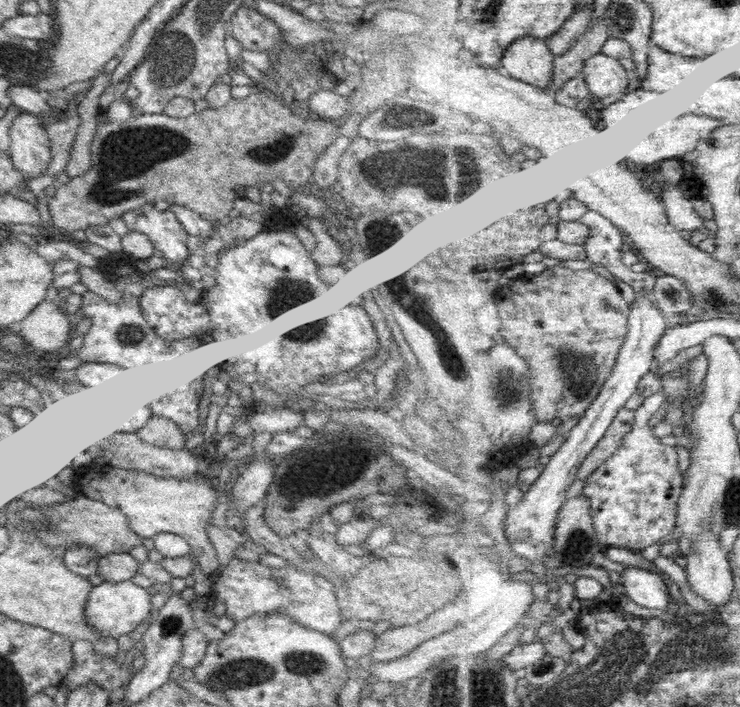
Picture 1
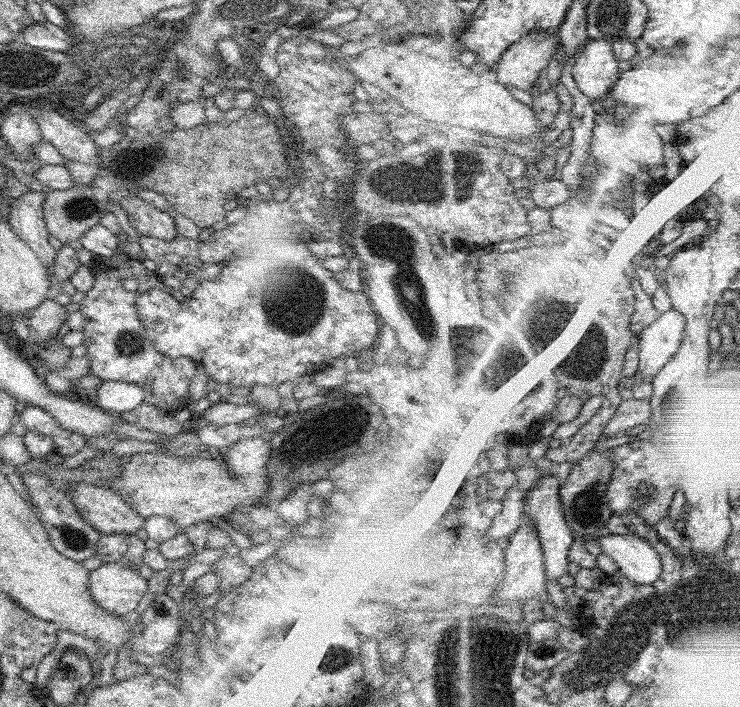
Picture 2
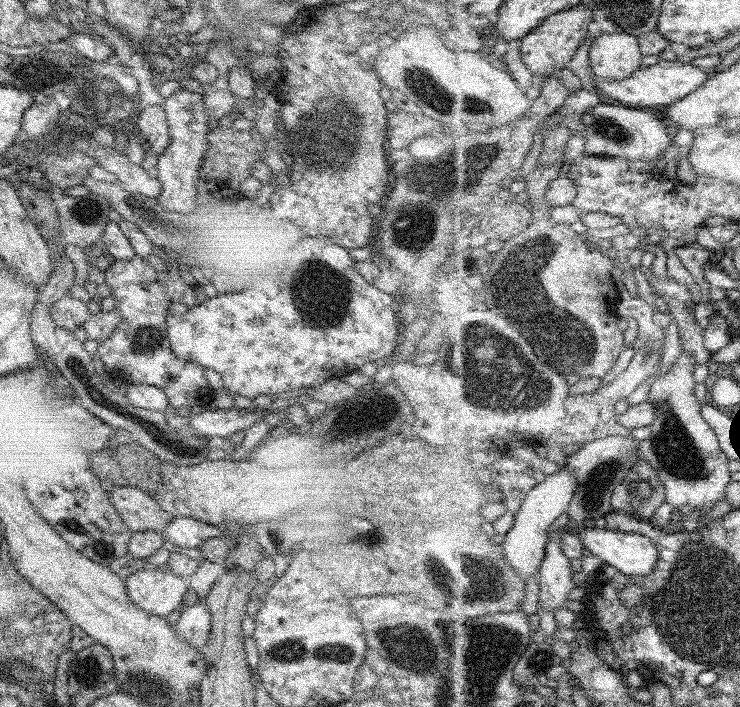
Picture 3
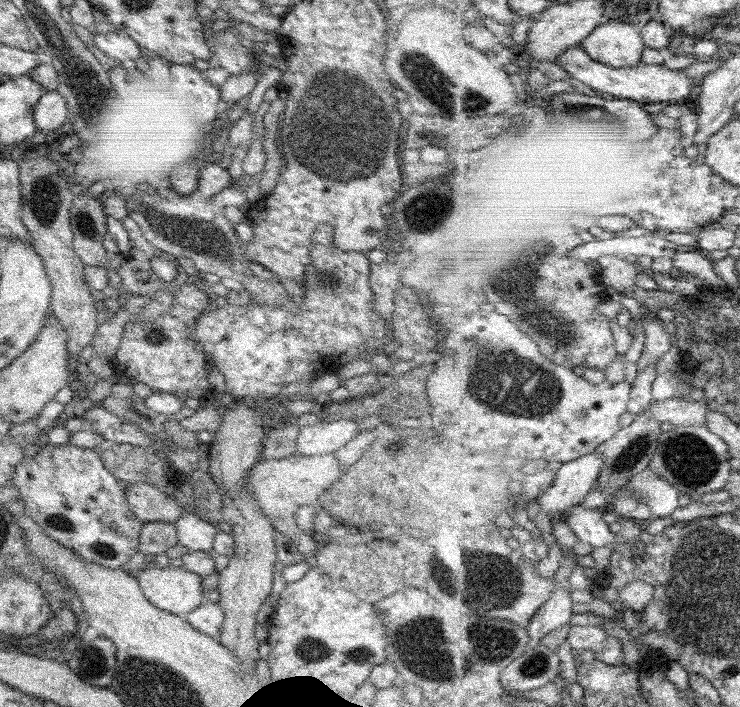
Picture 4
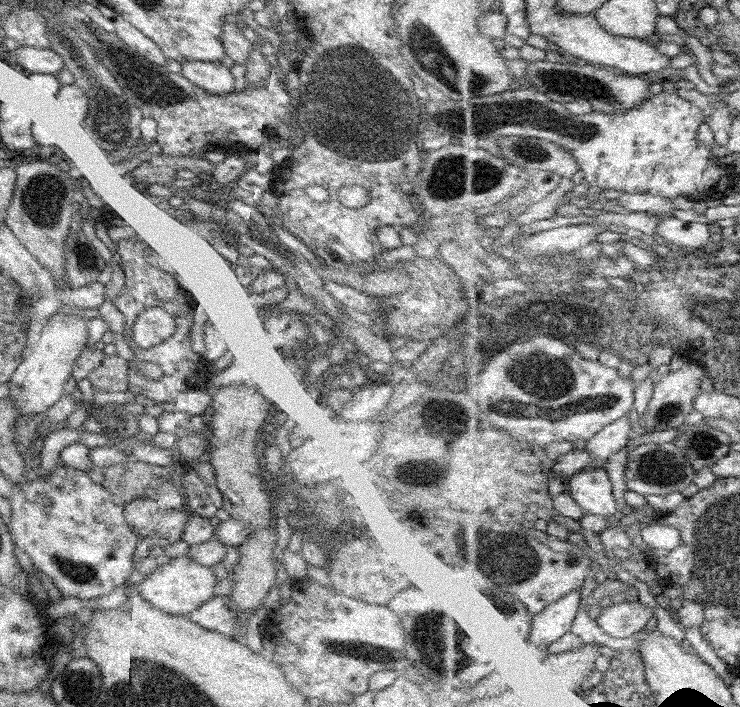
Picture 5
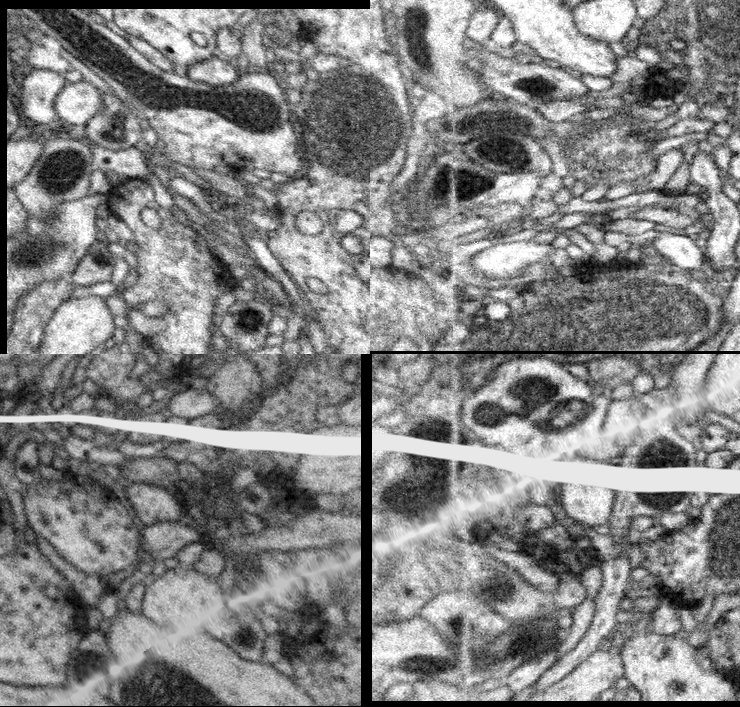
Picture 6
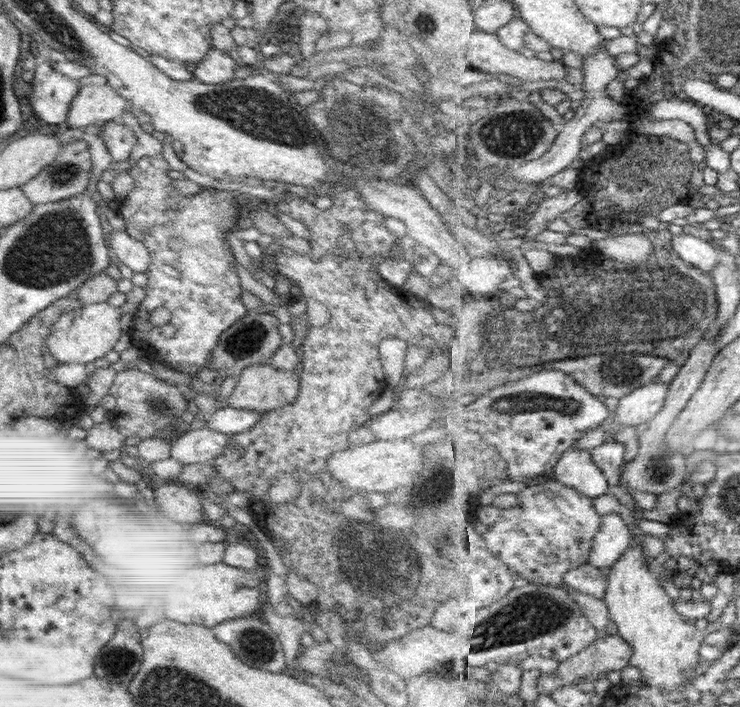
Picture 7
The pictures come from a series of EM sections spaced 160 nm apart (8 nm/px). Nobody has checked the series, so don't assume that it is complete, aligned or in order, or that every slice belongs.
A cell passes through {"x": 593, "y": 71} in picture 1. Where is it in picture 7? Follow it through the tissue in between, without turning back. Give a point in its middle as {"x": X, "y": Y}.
{"x": 610, "y": 2}

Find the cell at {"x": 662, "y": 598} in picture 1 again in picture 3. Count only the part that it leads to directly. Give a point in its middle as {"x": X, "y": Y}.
{"x": 635, "y": 555}

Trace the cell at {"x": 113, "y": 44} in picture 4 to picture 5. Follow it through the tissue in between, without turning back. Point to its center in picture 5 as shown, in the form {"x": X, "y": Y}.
{"x": 132, "y": 38}

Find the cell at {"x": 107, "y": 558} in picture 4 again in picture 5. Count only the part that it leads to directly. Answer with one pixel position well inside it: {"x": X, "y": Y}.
{"x": 69, "y": 528}

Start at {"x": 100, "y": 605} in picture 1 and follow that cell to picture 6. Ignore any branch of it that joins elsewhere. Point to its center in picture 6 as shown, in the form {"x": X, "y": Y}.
{"x": 181, "y": 598}

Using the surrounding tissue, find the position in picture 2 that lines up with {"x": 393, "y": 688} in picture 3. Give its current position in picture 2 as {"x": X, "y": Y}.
{"x": 404, "y": 688}

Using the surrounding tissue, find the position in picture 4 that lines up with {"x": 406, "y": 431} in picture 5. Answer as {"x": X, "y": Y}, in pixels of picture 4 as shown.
{"x": 393, "y": 452}

